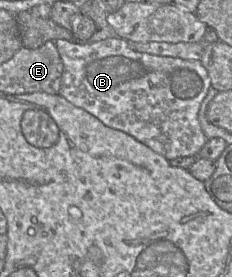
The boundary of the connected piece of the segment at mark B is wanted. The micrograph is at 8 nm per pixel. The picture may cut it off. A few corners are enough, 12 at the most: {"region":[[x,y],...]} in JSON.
{"region":[[58,39],[61,96],[168,161],[208,141],[200,60]]}

